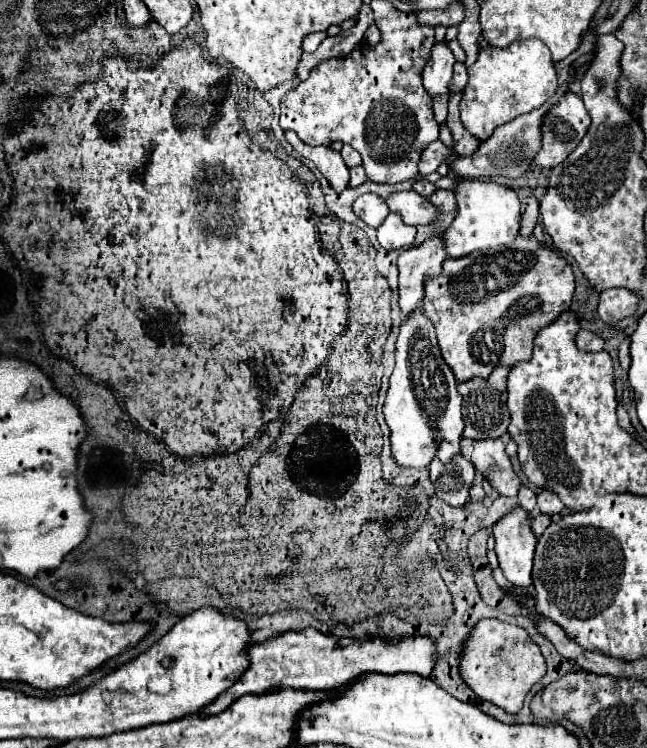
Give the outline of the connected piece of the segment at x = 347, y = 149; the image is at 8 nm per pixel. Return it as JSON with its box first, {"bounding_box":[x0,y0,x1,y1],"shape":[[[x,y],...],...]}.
{"bounding_box":[341,145,361,167],"shape":[[[343,145],[341,149],[341,155],[347,163],[347,167],[355,167],[355,165],[361,165],[361,155],[351,147],[351,145]]]}

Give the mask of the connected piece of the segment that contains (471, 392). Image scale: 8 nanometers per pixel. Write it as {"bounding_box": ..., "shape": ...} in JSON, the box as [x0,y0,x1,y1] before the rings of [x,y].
{"bounding_box":[457,367,511,441],"shape":[[[495,367],[495,371],[487,379],[475,377],[457,385],[457,391],[463,397],[463,421],[465,421],[463,437],[465,439],[479,441],[479,439],[497,439],[507,435],[507,427],[511,421],[507,409],[507,387],[505,387],[507,375],[509,375],[509,367]]]}

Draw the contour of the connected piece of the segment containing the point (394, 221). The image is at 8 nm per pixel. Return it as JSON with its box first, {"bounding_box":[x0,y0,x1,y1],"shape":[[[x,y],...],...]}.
{"bounding_box":[377,213,415,249],"shape":[[[389,213],[385,221],[377,227],[377,239],[383,249],[403,249],[413,243],[415,237],[415,227],[409,227],[403,223],[401,215]]]}

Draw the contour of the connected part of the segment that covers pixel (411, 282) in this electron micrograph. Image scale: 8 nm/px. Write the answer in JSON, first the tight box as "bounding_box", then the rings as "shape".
{"bounding_box":[399,231,447,317],"shape":[[[437,231],[419,247],[411,247],[399,255],[399,305],[403,317],[421,307],[425,277],[429,271],[441,271],[445,259],[447,251],[443,231]]]}

